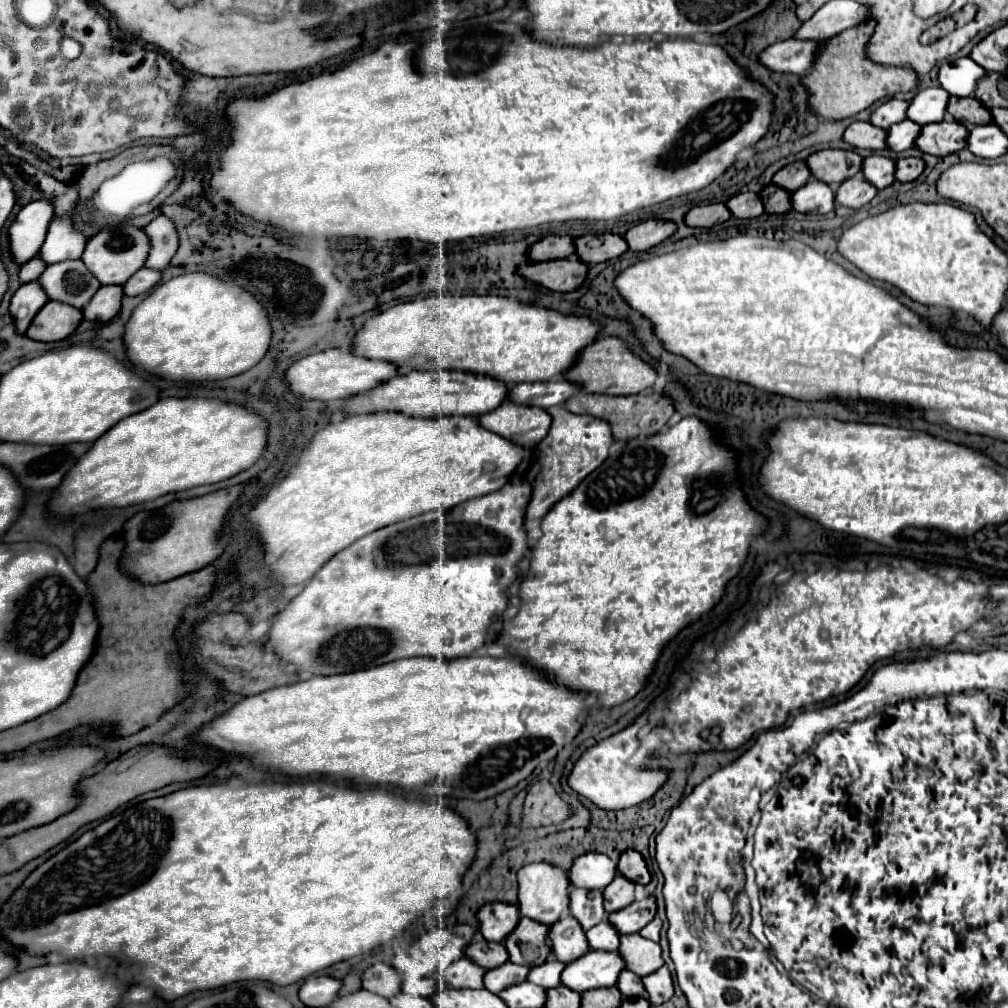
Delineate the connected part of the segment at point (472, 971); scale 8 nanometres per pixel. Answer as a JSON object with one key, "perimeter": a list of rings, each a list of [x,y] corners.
{"perimeter":[[[462,957],[458,961],[452,961],[450,965],[444,965],[440,969],[440,975],[444,977],[444,985],[446,987],[454,987],[454,989],[482,989],[482,975],[486,969],[482,969],[480,965],[474,965],[470,959]]]}

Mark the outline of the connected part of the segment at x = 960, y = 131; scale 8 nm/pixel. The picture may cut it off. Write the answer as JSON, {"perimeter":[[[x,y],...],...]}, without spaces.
{"perimeter":[[[944,119],[940,123],[930,123],[922,127],[918,135],[916,147],[922,153],[930,153],[934,157],[946,157],[950,153],[958,153],[964,149],[968,137],[968,129],[952,119]]]}

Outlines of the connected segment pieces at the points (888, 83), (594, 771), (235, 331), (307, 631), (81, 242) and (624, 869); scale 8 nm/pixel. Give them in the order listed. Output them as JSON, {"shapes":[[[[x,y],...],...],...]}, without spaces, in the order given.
{"shapes":[[[[864,21],[852,29],[830,37],[818,49],[812,73],[802,75],[802,85],[808,93],[808,105],[816,117],[824,121],[840,121],[846,117],[854,117],[862,109],[870,107],[874,101],[910,91],[918,85],[918,75],[914,71],[880,67],[864,57],[864,49],[872,35],[872,29],[874,23]]],[[[630,725],[622,729],[620,733],[614,733],[594,747],[586,749],[580,759],[574,763],[570,775],[568,775],[568,785],[574,789],[578,795],[590,799],[594,805],[600,809],[626,809],[632,807],[648,797],[652,797],[662,783],[666,781],[666,771],[650,771],[650,769],[634,769],[628,767],[626,761],[634,755],[638,747],[636,739],[636,725]]],[[[186,273],[156,285],[146,295],[146,299],[136,305],[122,333],[126,357],[134,367],[176,383],[204,383],[240,375],[264,357],[270,345],[270,337],[272,329],[266,309],[248,291],[224,283],[208,273]]],[[[514,477],[510,479],[502,489],[478,497],[478,499],[470,499],[466,501],[466,511],[462,513],[422,513],[414,519],[406,519],[402,523],[394,523],[386,529],[378,529],[358,541],[354,541],[354,545],[350,545],[350,549],[342,549],[342,553],[336,553],[308,583],[306,587],[288,601],[288,605],[276,615],[274,623],[270,625],[268,633],[266,633],[266,647],[270,647],[270,651],[296,665],[298,673],[310,671],[314,675],[338,675],[338,673],[350,673],[350,671],[358,671],[358,669],[368,669],[368,667],[378,667],[396,659],[404,659],[404,657],[436,657],[436,659],[458,659],[458,657],[466,657],[472,651],[480,649],[482,645],[488,643],[488,629],[492,625],[492,615],[494,613],[502,613],[508,607],[508,599],[504,597],[504,589],[508,585],[512,585],[518,579],[518,563],[520,559],[528,553],[528,537],[522,529],[522,517],[524,517],[524,509],[526,503],[530,501],[530,485],[522,479],[522,477]]],[[[62,217],[52,221],[46,241],[38,255],[46,265],[54,265],[66,259],[80,259],[84,247],[86,247],[84,235],[72,227],[70,217]]],[[[628,849],[628,851],[624,851],[624,853],[620,855],[618,871],[620,871],[626,879],[630,879],[630,881],[634,881],[634,883],[640,883],[640,885],[646,885],[646,883],[650,881],[650,873],[648,873],[648,869],[646,869],[646,863],[644,863],[642,855],[640,855],[638,851],[634,851],[634,849]]]]}

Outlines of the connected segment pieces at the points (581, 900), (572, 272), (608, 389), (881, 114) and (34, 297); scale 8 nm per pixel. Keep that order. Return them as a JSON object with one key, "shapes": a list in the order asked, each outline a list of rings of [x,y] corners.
{"shapes":[[[[572,889],[570,891],[570,913],[582,925],[584,931],[604,921],[606,911],[602,907],[602,891]]],[[[556,259],[544,263],[522,263],[518,275],[538,283],[550,291],[568,293],[582,285],[586,279],[586,265],[578,259]]],[[[598,337],[574,361],[574,365],[562,375],[576,385],[582,385],[582,391],[604,393],[604,395],[638,395],[648,391],[654,385],[656,371],[642,363],[634,353],[628,351],[626,343],[618,337]]],[[[888,99],[880,107],[876,107],[870,115],[870,123],[880,127],[880,129],[890,129],[890,125],[900,123],[906,119],[906,105],[908,101],[900,99]]],[[[38,281],[26,283],[22,285],[12,301],[10,301],[10,315],[14,319],[16,325],[16,333],[26,333],[28,325],[32,323],[34,315],[48,303],[46,293],[42,291],[42,287],[38,285]]]]}

